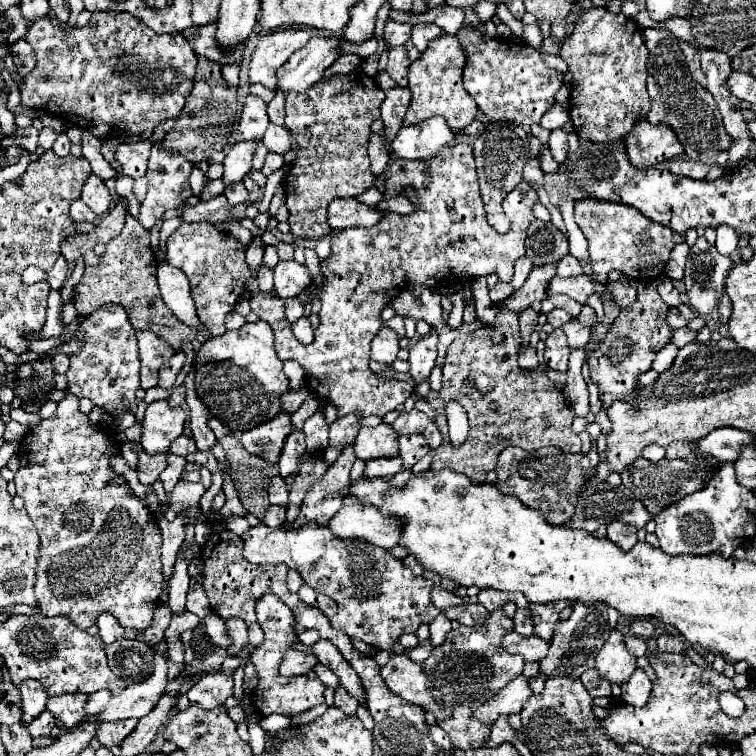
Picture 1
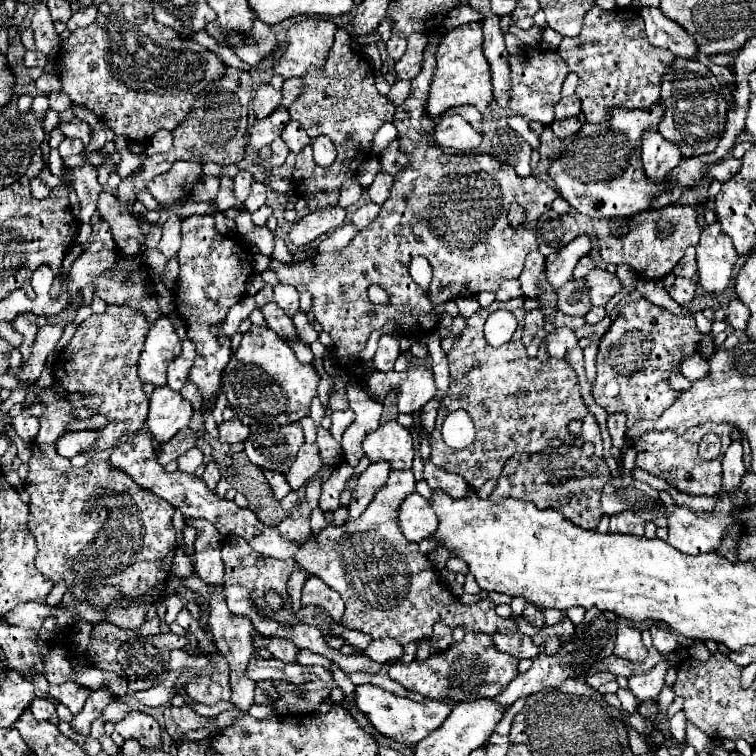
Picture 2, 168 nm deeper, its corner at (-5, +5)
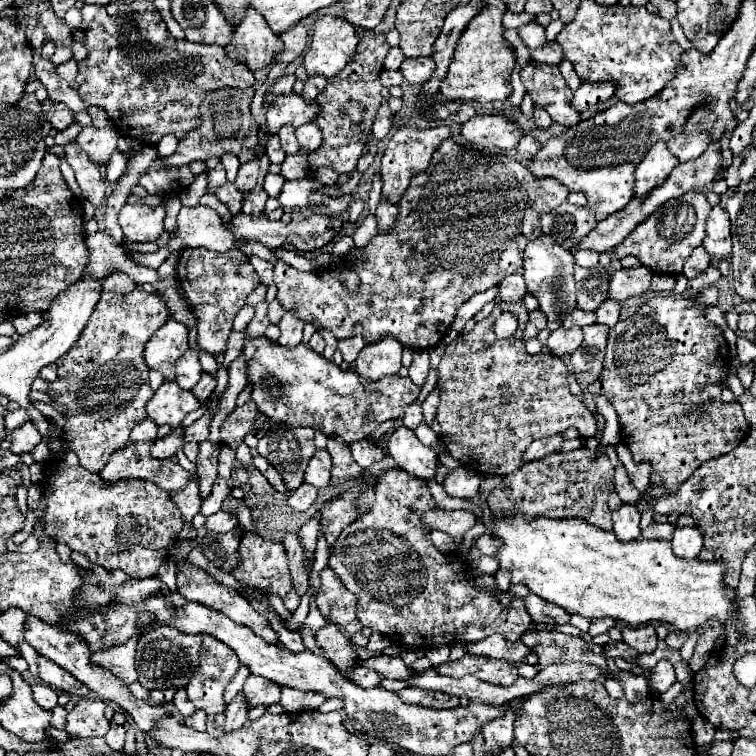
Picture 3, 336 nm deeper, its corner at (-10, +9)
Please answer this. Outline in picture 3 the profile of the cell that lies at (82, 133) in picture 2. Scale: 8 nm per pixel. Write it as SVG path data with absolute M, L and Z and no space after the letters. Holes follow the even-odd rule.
M44 100L42 112L44 112L46 120L56 130L64 130L64 128L76 124L76 116L74 116L74 112L66 104L60 104L60 102L54 102L54 100Z

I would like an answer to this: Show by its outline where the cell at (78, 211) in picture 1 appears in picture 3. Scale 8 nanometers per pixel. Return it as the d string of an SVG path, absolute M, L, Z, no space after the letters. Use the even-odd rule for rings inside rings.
M70 142L66 146L64 156L76 174L76 180L82 188L84 198L94 208L100 208L106 198L106 182L100 178L98 166L94 162L90 162L90 158L84 152L80 152L80 148L76 148L76 142Z

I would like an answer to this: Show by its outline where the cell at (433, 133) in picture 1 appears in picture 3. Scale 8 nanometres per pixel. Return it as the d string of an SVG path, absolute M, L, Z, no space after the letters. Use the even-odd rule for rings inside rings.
M480 114L460 124L460 134L470 146L476 148L494 146L500 150L512 150L522 138L522 128L506 116Z

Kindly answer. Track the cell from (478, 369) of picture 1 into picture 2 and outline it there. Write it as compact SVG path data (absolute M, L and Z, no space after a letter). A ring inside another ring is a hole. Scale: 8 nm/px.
M523 298L507 302L495 300L489 308L475 312L467 320L463 334L453 342L453 348L447 352L451 384L447 396L439 404L437 424L431 432L431 462L445 472L461 474L465 482L473 488L481 488L487 480L497 480L503 464L517 452L539 452L547 446L551 438L561 438L569 442L573 436L569 434L567 424L571 420L583 420L587 416L587 408L581 400L577 374L567 364L567 360L549 358L547 362L541 362L539 358L527 356L525 346L521 344L523 318ZM499 308L513 312L519 320L519 328L507 344L493 348L483 336L483 324L487 316ZM459 408L467 410L467 414L471 416L477 436L471 446L463 450L453 450L441 438L441 424L449 412Z

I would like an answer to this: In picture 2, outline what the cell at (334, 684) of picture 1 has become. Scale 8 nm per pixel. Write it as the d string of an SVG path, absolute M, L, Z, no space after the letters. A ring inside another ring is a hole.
M299 650L299 658L297 658L297 664L301 666L323 666L323 668L329 668L331 662L321 658L319 654L313 654L309 650Z

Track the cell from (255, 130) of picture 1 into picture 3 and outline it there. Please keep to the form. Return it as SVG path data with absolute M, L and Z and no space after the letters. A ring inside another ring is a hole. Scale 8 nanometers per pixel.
M286 74L286 76L278 78L278 80L274 82L274 86L270 88L270 92L266 94L266 100L272 102L272 100L274 100L276 96L280 96L280 94L290 94L290 92L292 92L292 86L294 86L294 80L296 80L294 74Z

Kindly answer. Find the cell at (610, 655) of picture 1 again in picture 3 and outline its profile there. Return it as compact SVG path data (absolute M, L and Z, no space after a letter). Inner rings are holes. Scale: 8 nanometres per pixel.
M624 626L622 640L634 648L638 654L650 654L656 648L656 632L654 626Z

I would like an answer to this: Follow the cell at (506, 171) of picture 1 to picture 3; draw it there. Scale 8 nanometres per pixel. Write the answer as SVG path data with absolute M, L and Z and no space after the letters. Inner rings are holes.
M526 134L526 136L522 136L522 140L518 142L516 150L518 150L520 156L524 156L526 160L532 160L532 158L536 156L536 152L540 150L540 144L538 144L530 134Z

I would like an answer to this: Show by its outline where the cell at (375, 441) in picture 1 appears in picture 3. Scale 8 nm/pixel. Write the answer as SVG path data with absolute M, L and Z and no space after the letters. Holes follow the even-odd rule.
M398 426L392 434L388 434L386 452L402 470L406 470L412 476L428 480L436 474L436 452L426 448L406 426Z

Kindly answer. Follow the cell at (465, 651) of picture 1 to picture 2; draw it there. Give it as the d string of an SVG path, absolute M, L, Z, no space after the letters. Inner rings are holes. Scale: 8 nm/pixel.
M465 634L461 644L455 644L427 660L413 660L411 664L395 662L389 670L389 676L403 684L407 690L419 692L427 698L445 700L447 696L455 698L457 702L477 700L477 698L491 698L503 692L507 684L517 676L517 664L513 656L499 652L487 634Z

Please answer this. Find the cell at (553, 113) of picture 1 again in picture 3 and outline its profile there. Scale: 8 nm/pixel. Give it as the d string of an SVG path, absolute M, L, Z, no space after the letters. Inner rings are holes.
M582 84L572 98L572 108L576 112L584 112L594 108L600 102L606 102L612 98L612 84Z

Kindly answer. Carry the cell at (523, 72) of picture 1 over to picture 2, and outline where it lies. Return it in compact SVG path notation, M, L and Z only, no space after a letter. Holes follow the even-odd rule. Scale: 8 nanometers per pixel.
M535 48L531 52L509 56L509 64L511 64L509 110L513 110L517 116L523 116L527 120L537 120L545 126L553 124L555 120L553 108L561 100L561 84L569 72L567 64L557 56L557 52L545 48Z

